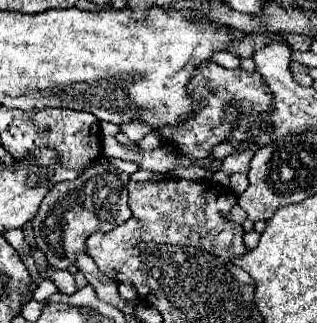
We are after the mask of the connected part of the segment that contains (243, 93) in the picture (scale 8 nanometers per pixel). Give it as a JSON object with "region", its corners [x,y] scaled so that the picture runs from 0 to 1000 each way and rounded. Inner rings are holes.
{"region":[[[647,192],[621,217],[609,248],[596,254],[596,291],[609,291],[615,310],[634,310],[640,334],[615,359],[590,365],[590,378],[577,390],[558,390],[558,396],[521,390],[502,409],[533,452],[558,458],[571,477],[584,477],[603,495],[653,489],[666,458],[685,452],[691,440],[703,440],[729,415],[729,396],[741,390],[741,372],[754,359],[748,347],[729,347],[729,353],[703,347],[703,334],[729,310],[760,310],[760,347],[767,353],[804,347],[804,341],[842,347],[855,334],[855,279],[849,279],[849,266],[836,266],[836,254],[823,248],[823,235],[811,223],[779,223],[760,211],[716,217],[716,211],[685,204],[678,192]]]}

